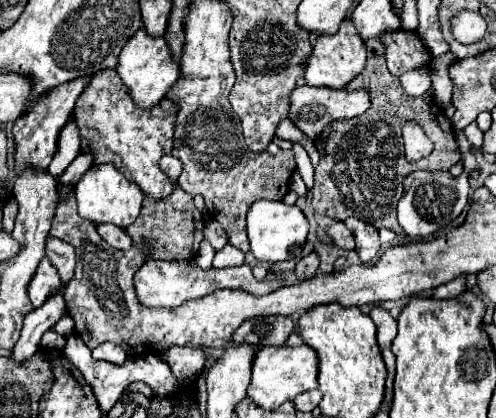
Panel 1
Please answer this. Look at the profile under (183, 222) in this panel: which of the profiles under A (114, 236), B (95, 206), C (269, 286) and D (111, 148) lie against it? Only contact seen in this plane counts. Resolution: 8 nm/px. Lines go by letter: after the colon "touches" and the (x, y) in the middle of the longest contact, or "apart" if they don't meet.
A: touches (129, 235)
B: touches (138, 215)
C: touches (169, 259)
D: touches (168, 177)

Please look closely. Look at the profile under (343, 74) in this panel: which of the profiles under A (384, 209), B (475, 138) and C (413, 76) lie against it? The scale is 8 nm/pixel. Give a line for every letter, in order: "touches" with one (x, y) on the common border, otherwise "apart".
A: touches (364, 64)
B: apart
C: apart

